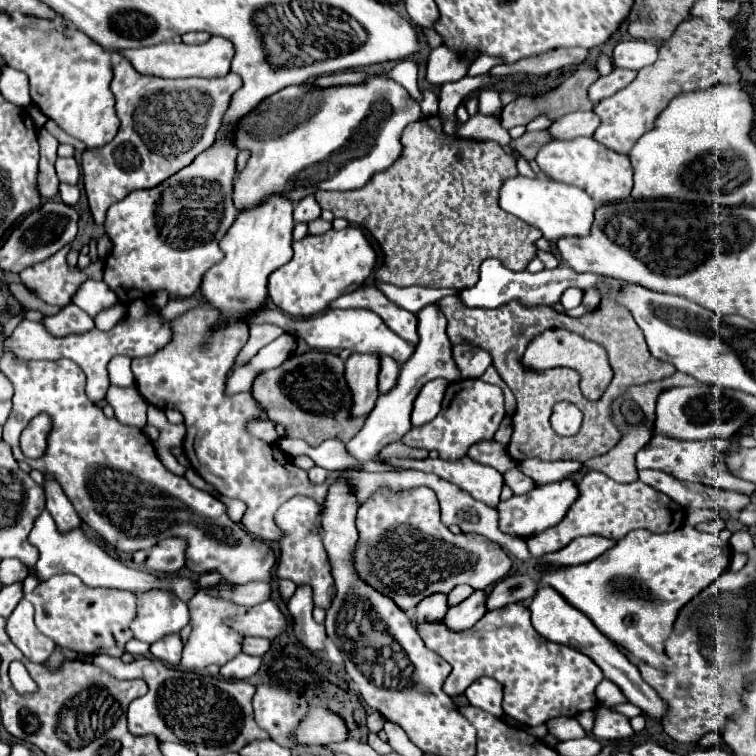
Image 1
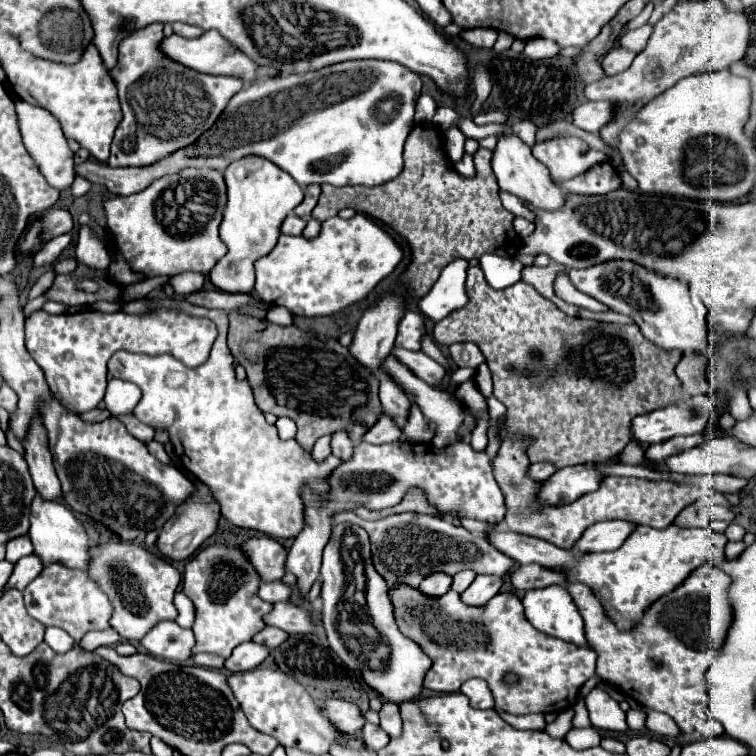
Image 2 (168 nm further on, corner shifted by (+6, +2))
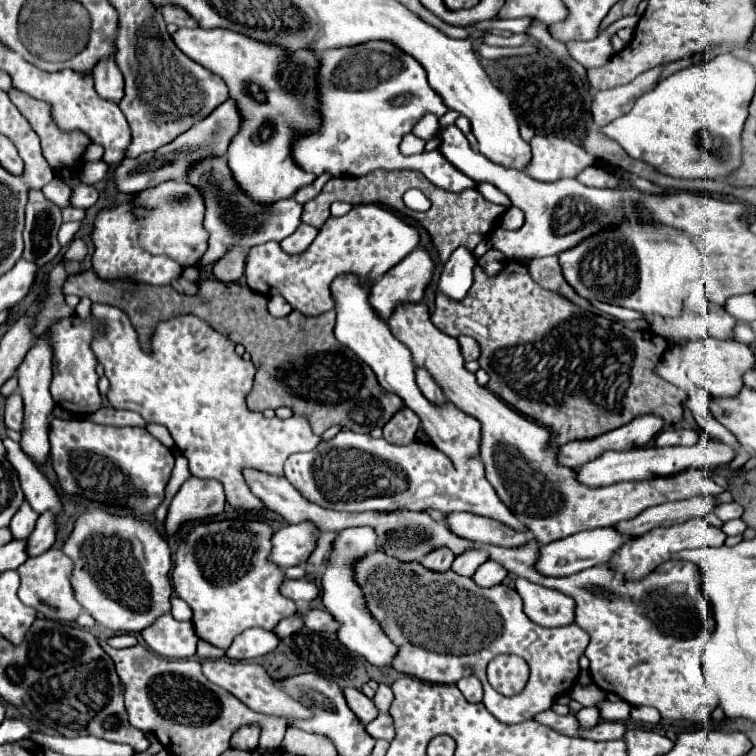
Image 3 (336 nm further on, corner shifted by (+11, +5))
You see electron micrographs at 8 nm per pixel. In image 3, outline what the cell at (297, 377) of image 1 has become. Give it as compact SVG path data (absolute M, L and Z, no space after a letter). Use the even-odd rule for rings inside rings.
M91 269L69 277L63 291L65 295L87 297L93 303L107 303L125 311L139 333L139 343L145 353L151 351L151 337L161 321L179 315L195 315L207 321L215 331L227 335L233 343L245 345L247 353L251 353L257 375L253 389L245 397L247 407L251 411L265 411L285 405L291 407L293 413L309 413L315 435L323 435L331 425L341 425L355 433L371 433L405 407L401 397L379 385L367 363L335 339L335 311L317 317L305 317L299 311L291 311L287 317L277 319L269 315L265 307L269 297L255 293L243 283L201 281L199 295L189 297L177 293L173 287L157 289L121 281L105 283Z

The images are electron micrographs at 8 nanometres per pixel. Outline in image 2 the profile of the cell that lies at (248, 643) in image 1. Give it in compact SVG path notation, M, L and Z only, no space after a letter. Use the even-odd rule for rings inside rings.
M266 626L266 628L262 628L252 640L258 642L258 644L266 644L268 648L276 648L276 646L282 644L282 640L286 640L286 638L288 638L286 632L278 630L278 628L270 628L270 626Z

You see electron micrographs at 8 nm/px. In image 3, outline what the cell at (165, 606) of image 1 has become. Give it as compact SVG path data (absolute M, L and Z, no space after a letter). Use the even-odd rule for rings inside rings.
M109 507L85 511L77 517L73 531L63 543L63 553L73 561L73 573L69 579L75 599L99 625L115 633L137 633L149 627L161 613L171 611L171 549L149 521L141 521L131 513L115 513Z

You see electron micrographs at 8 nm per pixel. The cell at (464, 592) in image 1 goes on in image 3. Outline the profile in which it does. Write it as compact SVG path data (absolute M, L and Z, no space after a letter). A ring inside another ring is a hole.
M467 549L465 553L457 555L451 569L455 573L461 573L465 577L471 577L479 565L483 565L489 559L489 553L485 549Z

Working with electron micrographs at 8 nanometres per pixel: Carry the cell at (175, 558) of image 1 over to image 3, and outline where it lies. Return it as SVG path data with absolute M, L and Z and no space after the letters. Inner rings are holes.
M189 477L171 501L165 519L167 533L175 533L179 525L185 521L219 515L223 509L225 509L225 493L219 481Z

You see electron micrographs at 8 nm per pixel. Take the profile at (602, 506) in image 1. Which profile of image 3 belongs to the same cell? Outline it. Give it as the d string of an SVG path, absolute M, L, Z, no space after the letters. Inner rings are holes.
M401 303L389 317L391 333L409 347L413 365L431 373L445 397L457 405L463 413L469 413L483 425L481 459L485 465L485 477L493 485L499 499L509 511L525 523L533 537L541 543L553 543L575 535L579 531L617 525L637 517L641 511L661 505L665 501L681 501L699 493L719 495L725 489L713 483L701 469L687 469L669 477L653 477L647 481L615 483L609 487L587 487L577 481L577 471L557 461L559 445L553 445L553 433L547 427L527 419L519 411L511 409L487 387L481 387L473 373L465 369L457 339L441 333L429 319L429 307L425 303Z

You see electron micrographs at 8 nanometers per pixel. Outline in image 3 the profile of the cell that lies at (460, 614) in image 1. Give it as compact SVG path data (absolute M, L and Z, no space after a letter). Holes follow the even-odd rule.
M487 561L485 565L481 565L481 567L477 569L477 573L473 575L473 579L475 579L477 585L481 585L481 587L491 587L491 585L501 583L501 581L505 579L505 575L507 575L507 569L505 569L501 563L497 563L497 561Z

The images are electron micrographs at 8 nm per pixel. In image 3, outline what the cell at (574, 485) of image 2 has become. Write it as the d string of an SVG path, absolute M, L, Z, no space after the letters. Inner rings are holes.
M701 437L699 443L691 447L639 447L633 451L607 451L601 457L585 463L583 467L577 467L579 481L589 485L589 487L603 487L603 485L613 485L621 481L641 481L641 479L651 479L651 477L665 477L673 473L681 473L685 469L715 469L721 465L731 463L735 457L735 451L713 439L713 437Z

